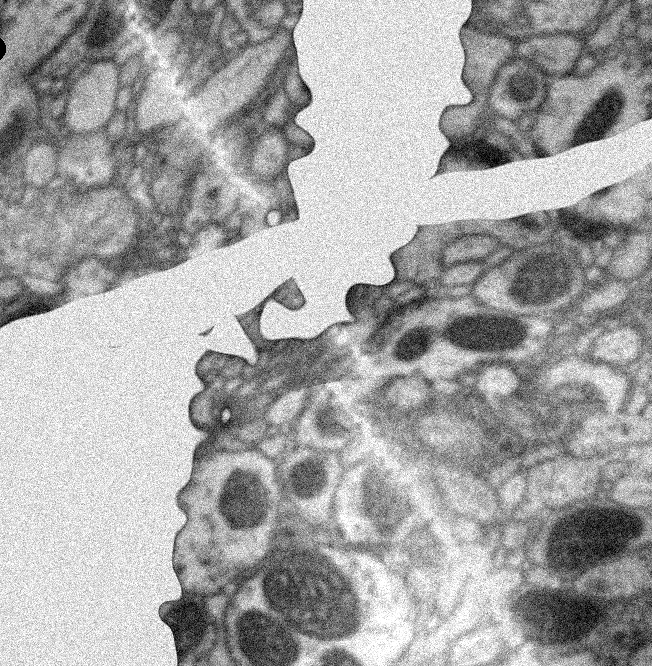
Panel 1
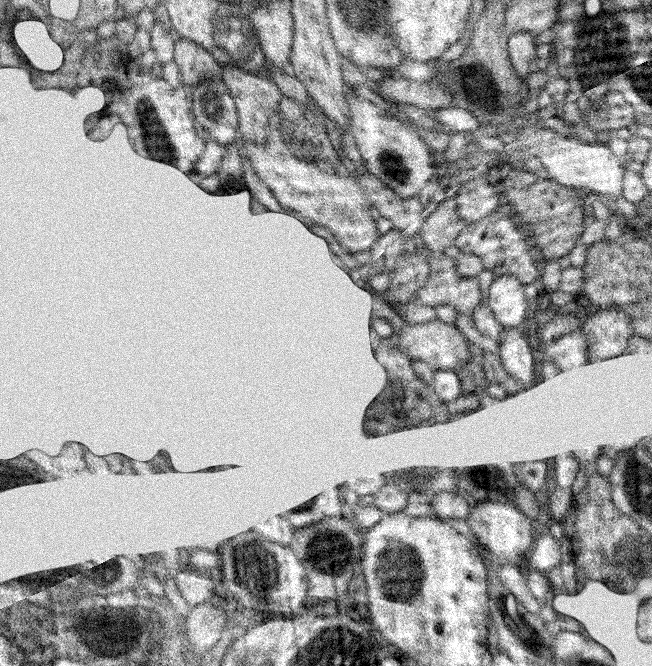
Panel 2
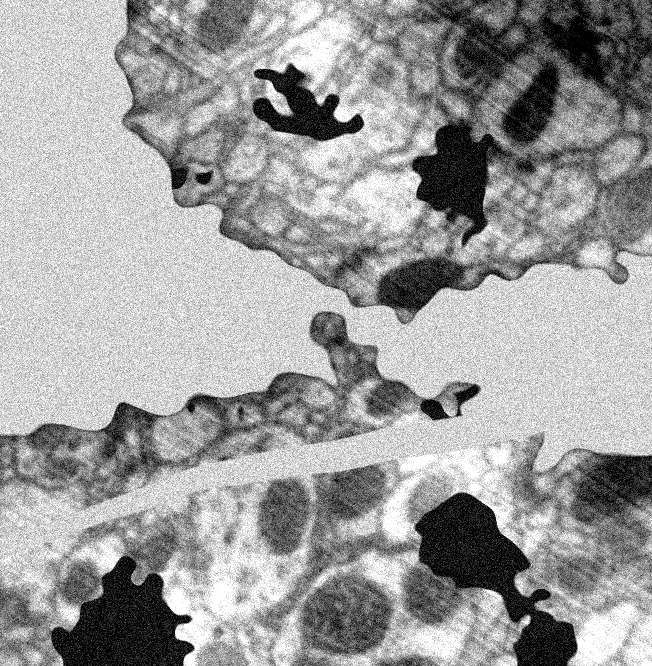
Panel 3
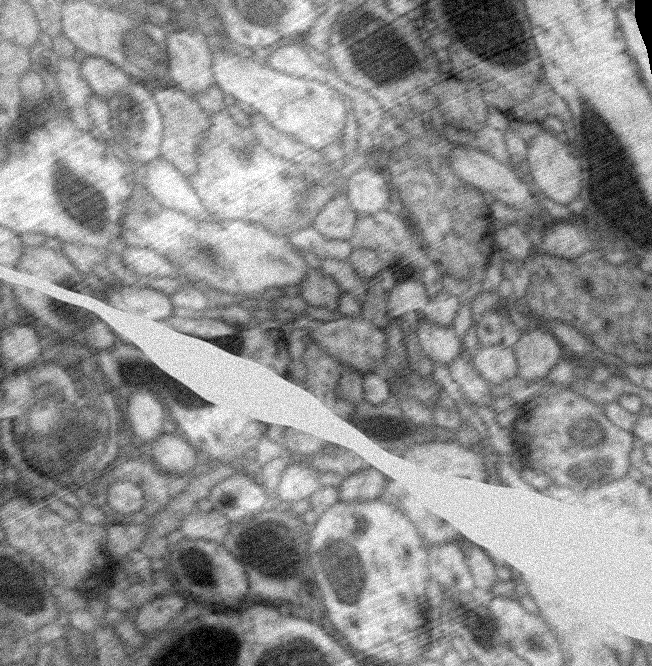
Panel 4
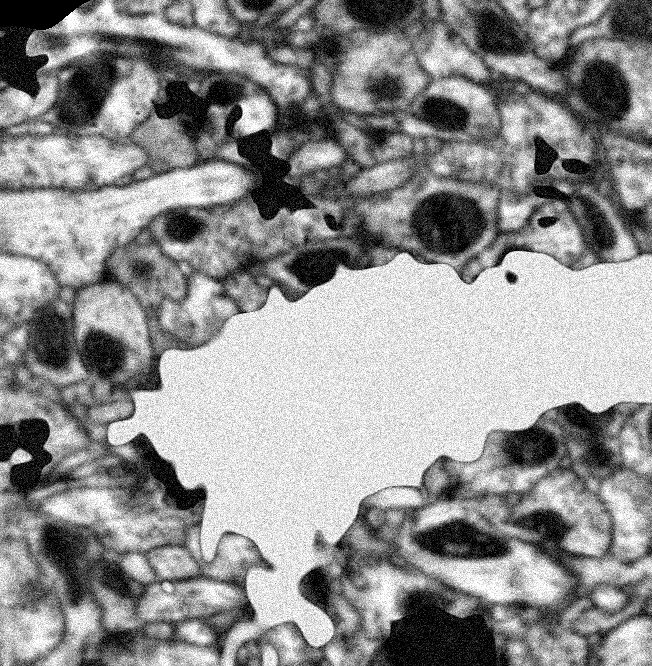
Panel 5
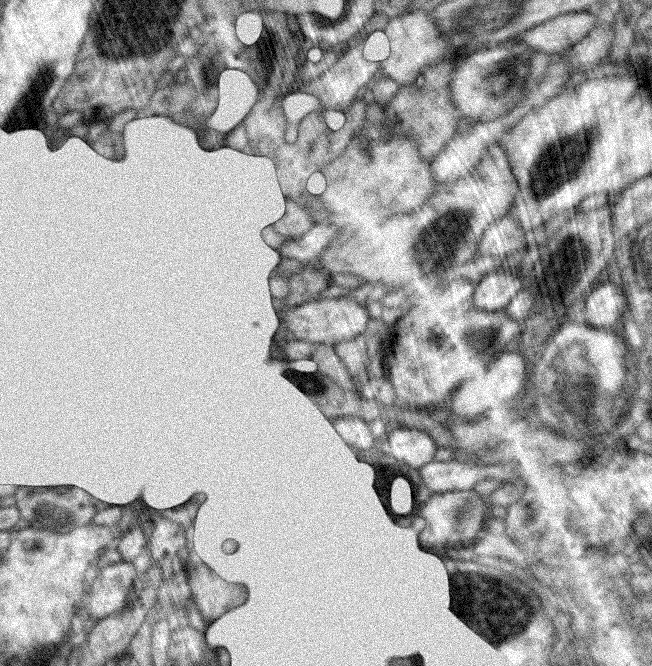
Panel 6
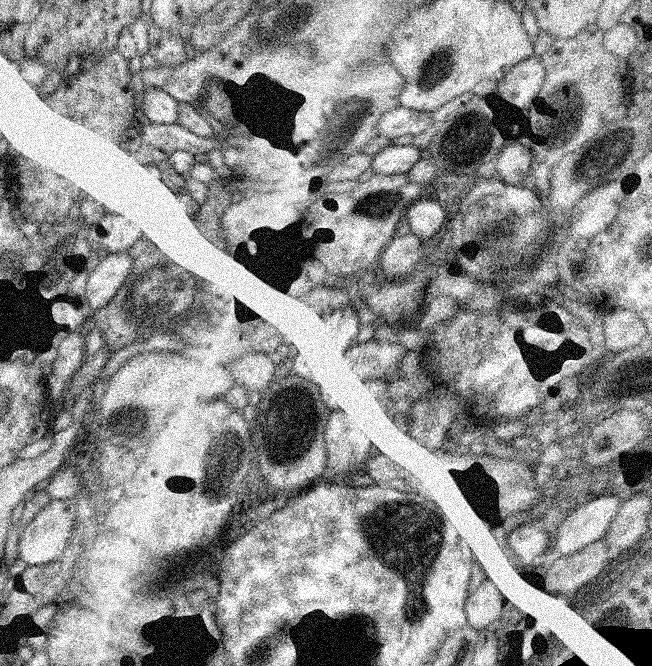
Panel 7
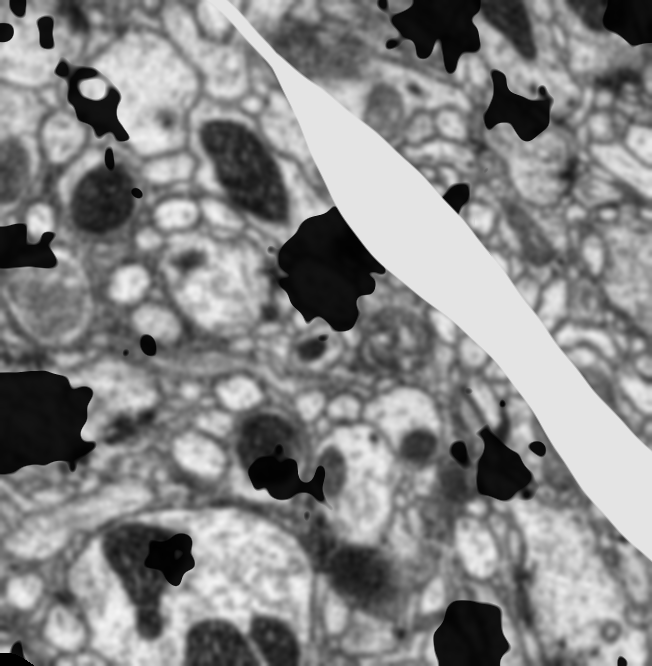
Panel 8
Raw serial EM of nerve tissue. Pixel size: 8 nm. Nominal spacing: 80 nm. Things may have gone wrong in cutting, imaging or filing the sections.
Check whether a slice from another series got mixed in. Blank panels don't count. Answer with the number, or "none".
5

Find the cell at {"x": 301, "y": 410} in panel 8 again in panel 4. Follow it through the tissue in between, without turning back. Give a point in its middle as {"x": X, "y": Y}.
{"x": 298, "y": 483}

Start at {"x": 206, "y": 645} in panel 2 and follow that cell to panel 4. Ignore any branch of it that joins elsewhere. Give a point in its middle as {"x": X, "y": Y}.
{"x": 156, "y": 617}

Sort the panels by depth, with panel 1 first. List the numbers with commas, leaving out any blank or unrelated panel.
1, 2, 3, 4, 6, 7, 8

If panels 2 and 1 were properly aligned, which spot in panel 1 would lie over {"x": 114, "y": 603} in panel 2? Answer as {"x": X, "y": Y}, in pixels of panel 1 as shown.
{"x": 551, "y": 587}

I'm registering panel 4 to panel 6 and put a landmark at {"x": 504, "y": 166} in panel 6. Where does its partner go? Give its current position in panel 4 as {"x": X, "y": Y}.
{"x": 135, "y": 204}

